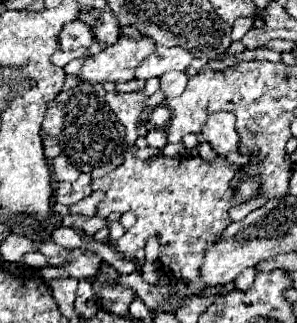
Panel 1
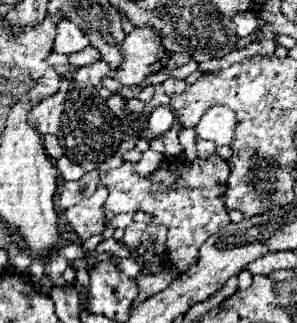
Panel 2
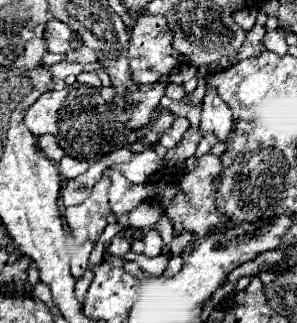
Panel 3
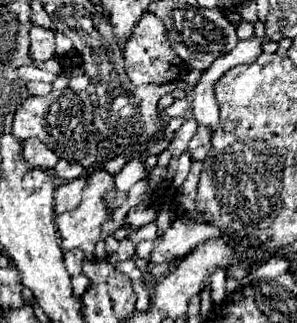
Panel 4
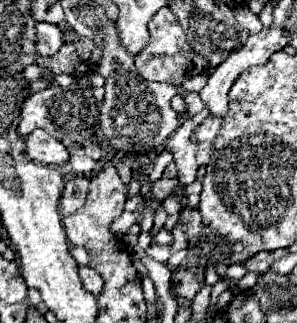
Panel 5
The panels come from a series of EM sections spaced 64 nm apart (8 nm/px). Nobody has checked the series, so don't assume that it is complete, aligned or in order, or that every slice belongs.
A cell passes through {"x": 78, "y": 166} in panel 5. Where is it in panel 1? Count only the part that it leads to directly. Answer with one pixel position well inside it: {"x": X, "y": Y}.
{"x": 66, "y": 172}

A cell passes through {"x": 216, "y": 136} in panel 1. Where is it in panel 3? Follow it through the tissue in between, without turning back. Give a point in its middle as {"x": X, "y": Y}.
{"x": 217, "y": 118}

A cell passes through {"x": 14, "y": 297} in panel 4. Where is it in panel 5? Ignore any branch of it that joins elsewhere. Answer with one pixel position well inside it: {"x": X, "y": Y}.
{"x": 5, "y": 276}

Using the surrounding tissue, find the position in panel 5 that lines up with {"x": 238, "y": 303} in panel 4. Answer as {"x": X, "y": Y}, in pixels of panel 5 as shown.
{"x": 244, "y": 301}

